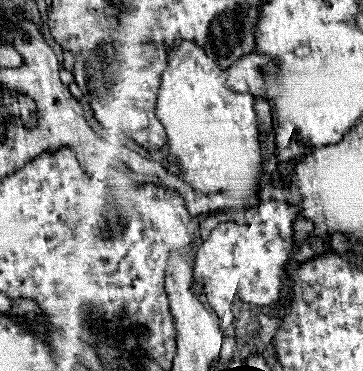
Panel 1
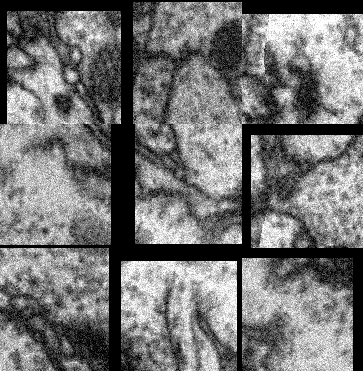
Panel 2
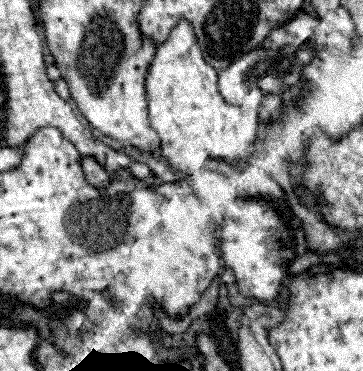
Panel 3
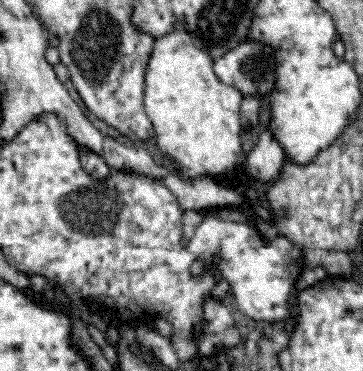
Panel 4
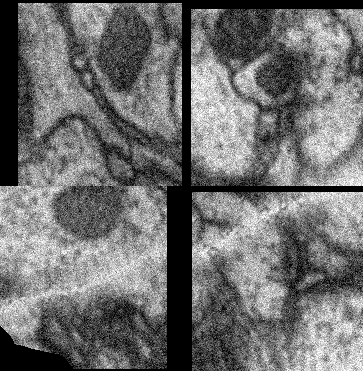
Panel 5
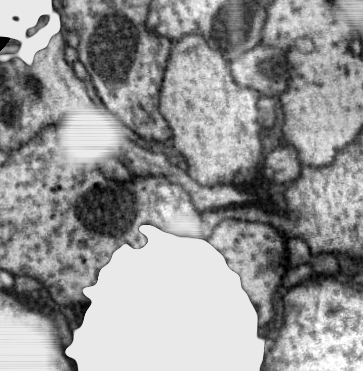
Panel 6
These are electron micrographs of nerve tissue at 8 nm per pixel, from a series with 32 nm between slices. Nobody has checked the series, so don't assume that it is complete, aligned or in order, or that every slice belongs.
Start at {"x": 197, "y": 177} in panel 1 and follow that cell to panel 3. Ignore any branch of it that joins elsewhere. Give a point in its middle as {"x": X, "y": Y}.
{"x": 200, "y": 133}

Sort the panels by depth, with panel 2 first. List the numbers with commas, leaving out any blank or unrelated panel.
2, 1, 6, 4, 5, 3

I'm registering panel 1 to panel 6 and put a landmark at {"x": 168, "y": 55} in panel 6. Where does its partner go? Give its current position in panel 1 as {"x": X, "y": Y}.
{"x": 165, "y": 59}

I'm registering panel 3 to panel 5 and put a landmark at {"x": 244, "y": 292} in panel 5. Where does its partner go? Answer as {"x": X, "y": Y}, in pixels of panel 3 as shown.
{"x": 240, "y": 274}

